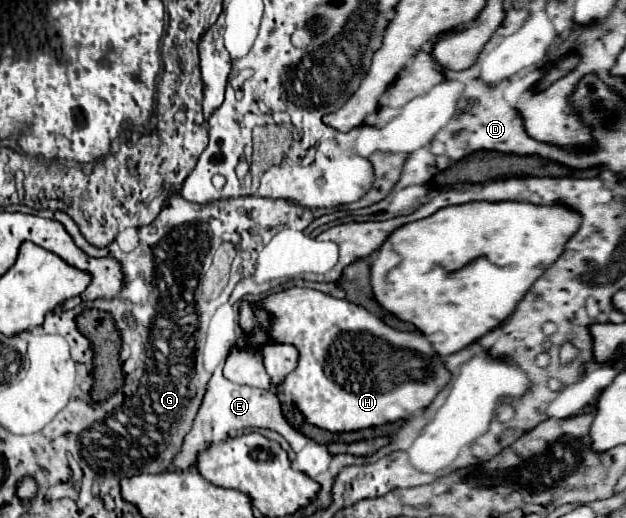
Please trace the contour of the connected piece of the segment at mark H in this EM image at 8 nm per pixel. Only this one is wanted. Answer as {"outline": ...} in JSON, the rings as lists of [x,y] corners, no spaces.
{"outline":[[[294,286],[264,298],[262,306],[276,318],[272,336],[298,346],[298,368],[280,386],[272,386],[260,358],[252,356],[250,350],[232,350],[224,376],[236,384],[272,388],[292,396],[306,420],[318,428],[350,432],[408,420],[414,412],[430,406],[452,378],[442,358],[420,332],[396,330],[348,300]]]}

